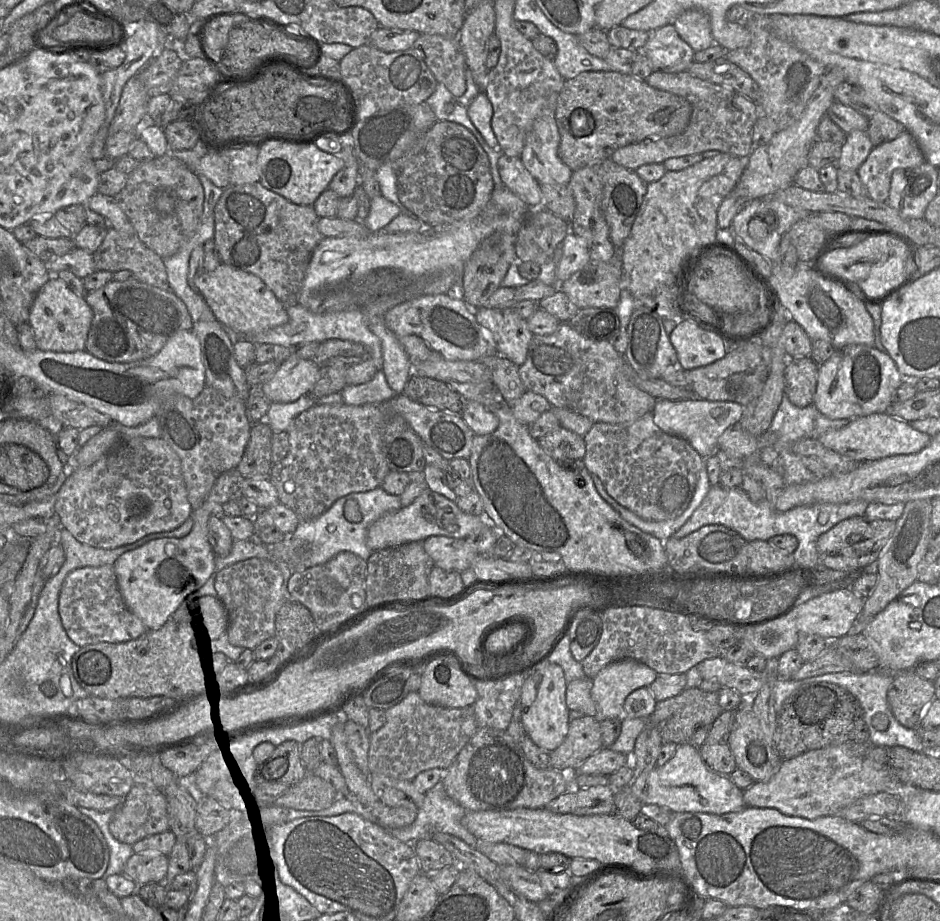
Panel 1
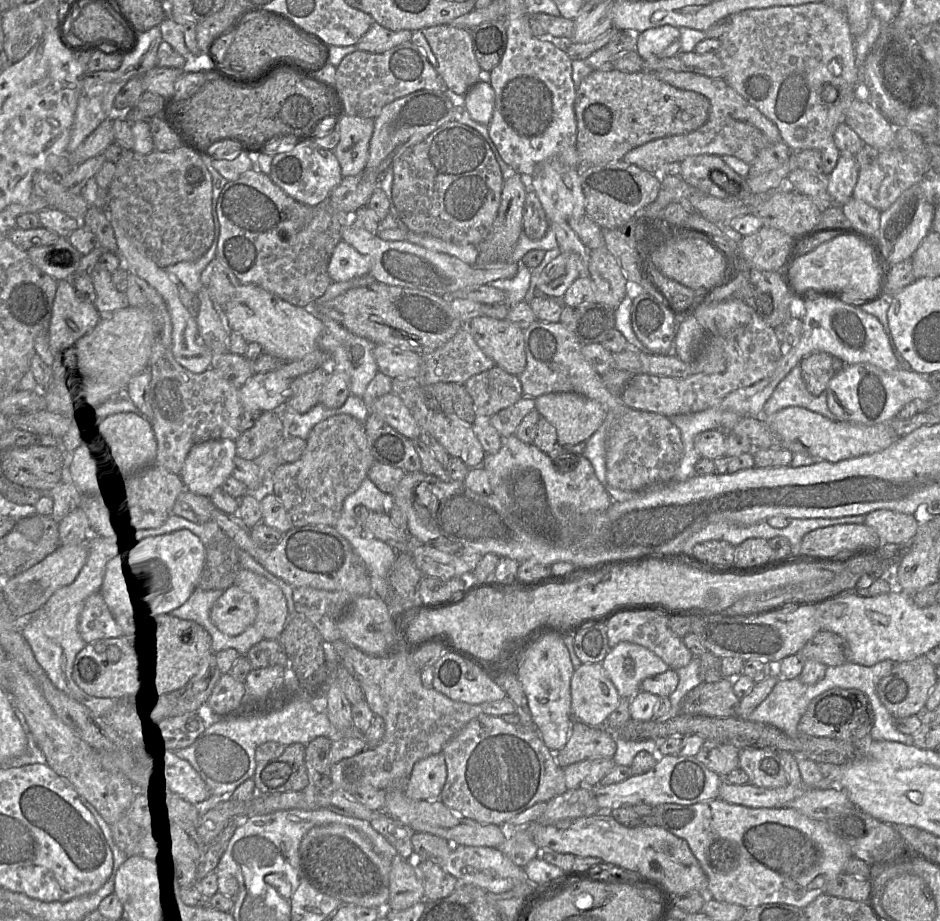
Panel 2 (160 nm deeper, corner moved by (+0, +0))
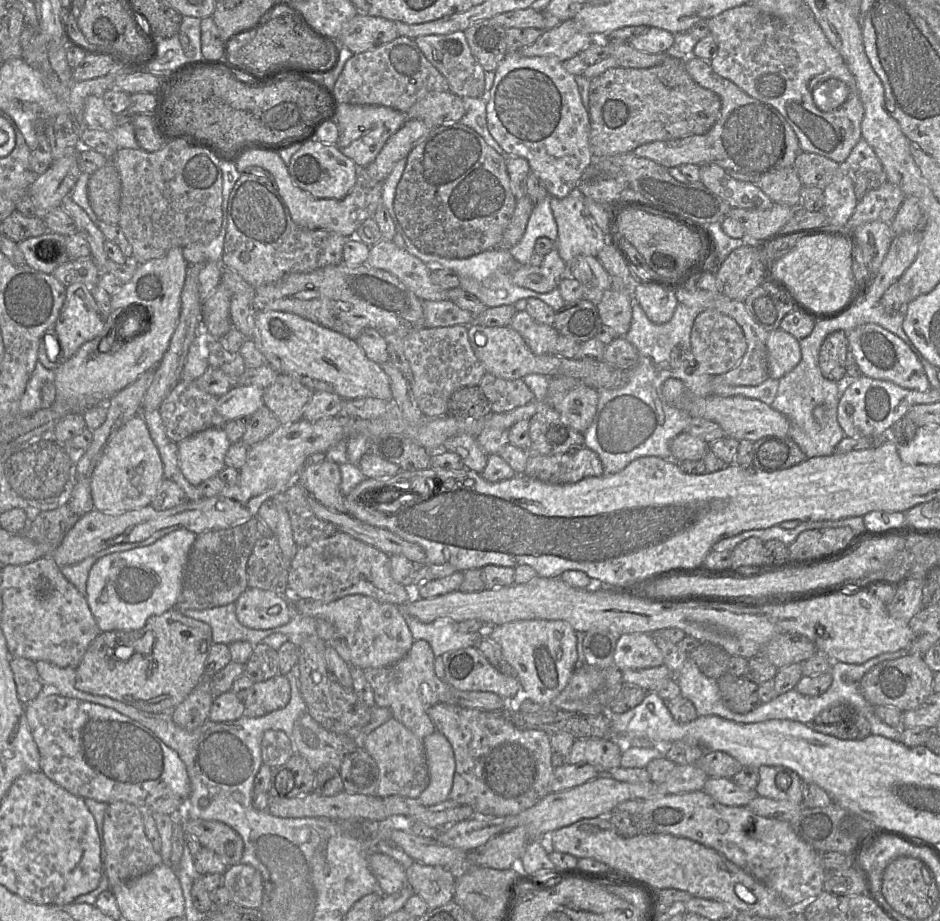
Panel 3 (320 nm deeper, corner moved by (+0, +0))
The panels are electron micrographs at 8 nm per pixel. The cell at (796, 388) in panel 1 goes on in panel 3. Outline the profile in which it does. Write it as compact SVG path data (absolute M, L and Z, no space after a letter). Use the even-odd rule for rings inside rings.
M844 331L833 332L824 340L819 352L819 367L826 379L839 382L846 375L848 350L848 338Z

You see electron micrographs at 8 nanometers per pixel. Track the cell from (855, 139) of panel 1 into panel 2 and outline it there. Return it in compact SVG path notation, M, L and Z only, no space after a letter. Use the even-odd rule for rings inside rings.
M841 153L835 169L825 178L828 193L835 205L842 206L853 197L858 174L855 155Z

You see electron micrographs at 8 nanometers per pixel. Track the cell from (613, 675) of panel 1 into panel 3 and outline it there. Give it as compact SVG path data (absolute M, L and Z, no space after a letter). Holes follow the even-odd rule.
M651 634L621 635L616 643L614 666L620 671L664 665L664 657Z

